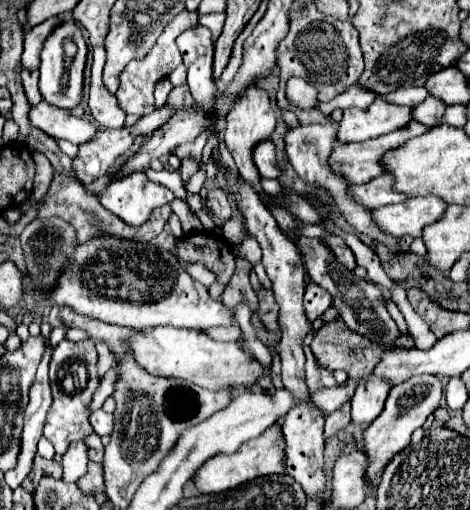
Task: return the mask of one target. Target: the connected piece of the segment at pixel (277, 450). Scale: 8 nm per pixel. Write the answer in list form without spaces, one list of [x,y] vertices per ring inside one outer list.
[[[281,422],[269,426],[259,438],[247,440],[245,444],[239,446],[235,454],[217,454],[209,458],[199,470],[197,470],[197,480],[195,486],[201,492],[223,492],[231,490],[247,480],[253,480],[257,476],[267,476],[267,474],[281,474],[285,472],[285,438],[281,430]]]

